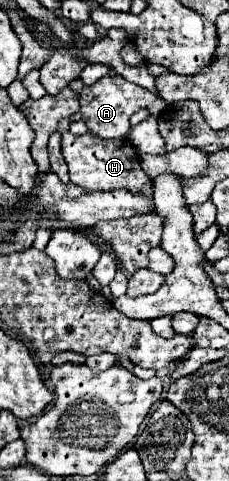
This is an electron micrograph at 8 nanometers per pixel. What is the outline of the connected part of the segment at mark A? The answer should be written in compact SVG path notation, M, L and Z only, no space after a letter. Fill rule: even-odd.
M105 75L99 81L95 81L89 87L83 87L81 91L81 115L83 121L89 129L89 133L101 137L101 139L127 139L129 137L129 119L135 111L147 107L151 111L151 115L159 115L165 109L165 101L161 101L157 95L153 95L151 91L129 83L127 79L123 79L121 75Z

